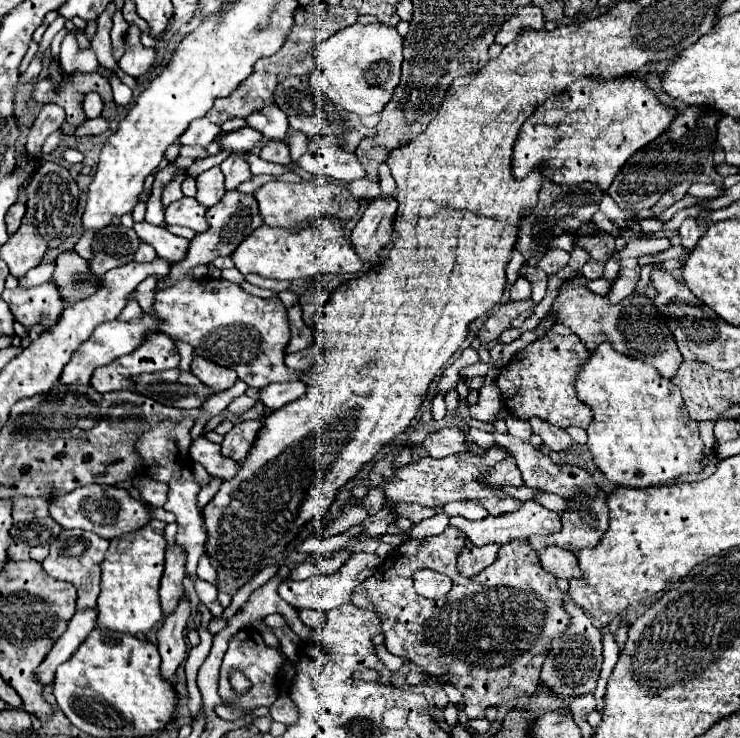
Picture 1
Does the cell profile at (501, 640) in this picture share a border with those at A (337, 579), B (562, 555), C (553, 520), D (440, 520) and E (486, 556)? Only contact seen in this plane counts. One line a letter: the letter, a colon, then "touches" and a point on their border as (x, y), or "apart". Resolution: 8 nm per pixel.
A: touches (365, 580)
B: touches (548, 572)
C: touches (459, 530)
D: touches (430, 535)
E: touches (467, 576)

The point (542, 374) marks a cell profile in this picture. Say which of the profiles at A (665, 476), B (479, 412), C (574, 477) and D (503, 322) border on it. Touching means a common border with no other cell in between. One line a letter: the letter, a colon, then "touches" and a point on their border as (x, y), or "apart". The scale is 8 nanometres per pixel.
A: touches (577, 394)
B: touches (499, 390)
C: apart
D: apart

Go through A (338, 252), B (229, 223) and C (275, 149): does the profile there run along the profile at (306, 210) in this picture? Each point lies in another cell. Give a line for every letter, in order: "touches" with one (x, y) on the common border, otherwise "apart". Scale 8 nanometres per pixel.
A: touches (321, 217)
B: touches (258, 208)
C: apart

